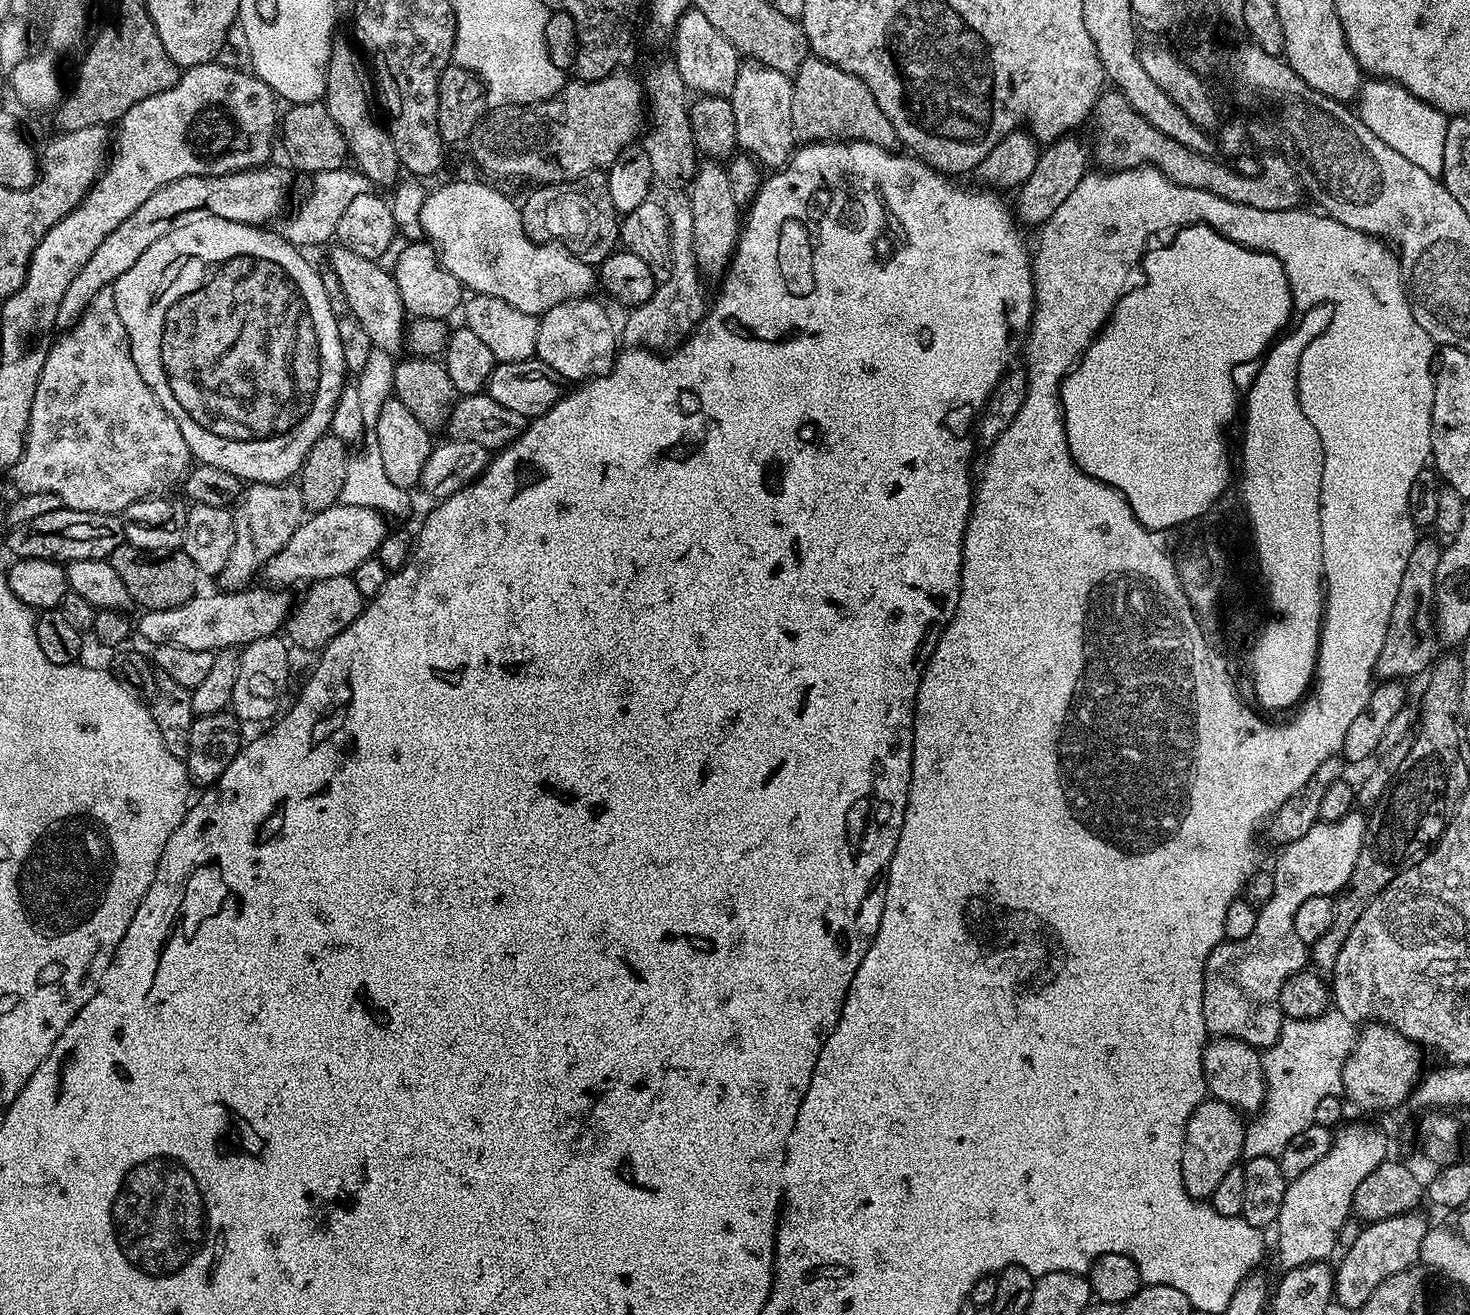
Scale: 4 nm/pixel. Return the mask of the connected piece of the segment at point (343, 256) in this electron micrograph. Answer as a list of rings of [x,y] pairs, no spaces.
[[[336,246],[333,250],[330,266],[338,282],[342,282],[342,294],[346,294],[349,313],[358,326],[366,330],[366,338],[370,338],[373,349],[389,354],[401,351],[404,348],[406,313],[398,294],[395,275],[377,261],[362,258],[362,254],[354,254],[354,250],[343,246]]]

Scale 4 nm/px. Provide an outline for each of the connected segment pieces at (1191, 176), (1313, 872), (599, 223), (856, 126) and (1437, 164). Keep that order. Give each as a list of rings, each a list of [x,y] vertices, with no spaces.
[[[1115,90],[1101,92],[1094,113],[1095,120],[1094,160],[1095,163],[1097,160],[1101,164],[1101,169],[1119,170],[1151,166],[1176,184],[1187,188],[1204,188],[1218,198],[1236,200],[1254,210],[1289,212],[1291,208],[1301,207],[1300,180],[1296,177],[1291,160],[1283,154],[1265,155],[1260,176],[1243,176],[1236,172],[1235,167],[1228,165],[1227,168],[1212,156],[1200,156],[1194,150],[1176,142],[1174,138],[1161,134],[1126,100],[1123,94]]]
[[[1353,810],[1338,822],[1314,822],[1304,836],[1297,836],[1291,844],[1283,845],[1280,857],[1276,860],[1276,873],[1272,876],[1272,888],[1265,904],[1259,905],[1254,930],[1244,940],[1225,939],[1210,954],[1204,971],[1204,997],[1202,1014],[1213,1037],[1229,1036],[1231,1040],[1241,1040],[1254,1049],[1265,1050],[1279,1037],[1285,1015],[1280,1010],[1280,991],[1295,972],[1305,971],[1310,960],[1310,948],[1294,934],[1294,914],[1298,906],[1310,898],[1319,896],[1335,897],[1347,885],[1350,874],[1358,862],[1358,854],[1364,845],[1364,835],[1368,832],[1365,813]]]
[[[603,171],[587,172],[577,180],[563,180],[560,184],[545,184],[531,190],[533,192],[525,198],[524,204],[522,200],[519,205],[522,226],[531,240],[547,244],[559,238],[593,266],[617,251],[620,220],[614,202],[610,202],[608,178]]]
[[[809,55],[791,77],[790,118],[792,131],[804,142],[823,142],[833,134],[839,140],[865,140],[883,148],[895,149],[898,141],[890,118],[882,114],[874,94],[854,74]]]
[[[1368,78],[1363,81],[1358,97],[1359,104],[1358,115],[1360,119],[1366,126],[1370,126],[1374,130],[1374,134],[1378,134],[1378,138],[1382,138],[1382,142],[1386,142],[1386,146],[1398,150],[1398,154],[1411,156],[1414,166],[1422,166],[1422,170],[1426,170],[1426,174],[1439,177],[1443,173],[1444,147],[1446,146],[1446,134],[1450,127],[1449,117],[1445,116],[1443,112],[1439,112],[1434,106],[1414,98],[1414,94],[1410,94],[1410,90],[1406,90],[1395,80],[1381,80],[1379,78]]]

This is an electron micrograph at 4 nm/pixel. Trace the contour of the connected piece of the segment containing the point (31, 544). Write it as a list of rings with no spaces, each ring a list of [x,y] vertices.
[[[61,507],[58,512],[42,514],[25,524],[17,524],[8,536],[8,548],[13,557],[22,560],[107,560],[124,540],[121,517],[107,512],[76,512]]]

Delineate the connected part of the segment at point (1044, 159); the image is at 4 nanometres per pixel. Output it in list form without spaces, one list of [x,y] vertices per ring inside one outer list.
[[[1072,134],[1061,136],[1060,139],[1051,141],[1041,151],[1038,162],[1034,166],[1034,174],[1030,174],[1027,182],[1021,184],[1015,193],[1017,196],[1016,204],[1014,200],[1014,216],[1021,225],[1043,226],[1050,218],[1050,214],[1054,214],[1054,210],[1058,210],[1058,206],[1062,206],[1062,202],[1070,198],[1070,190],[1077,188],[1084,181],[1085,176],[1089,175],[1089,145],[1087,148],[1082,141],[1075,140],[1076,138]]]

